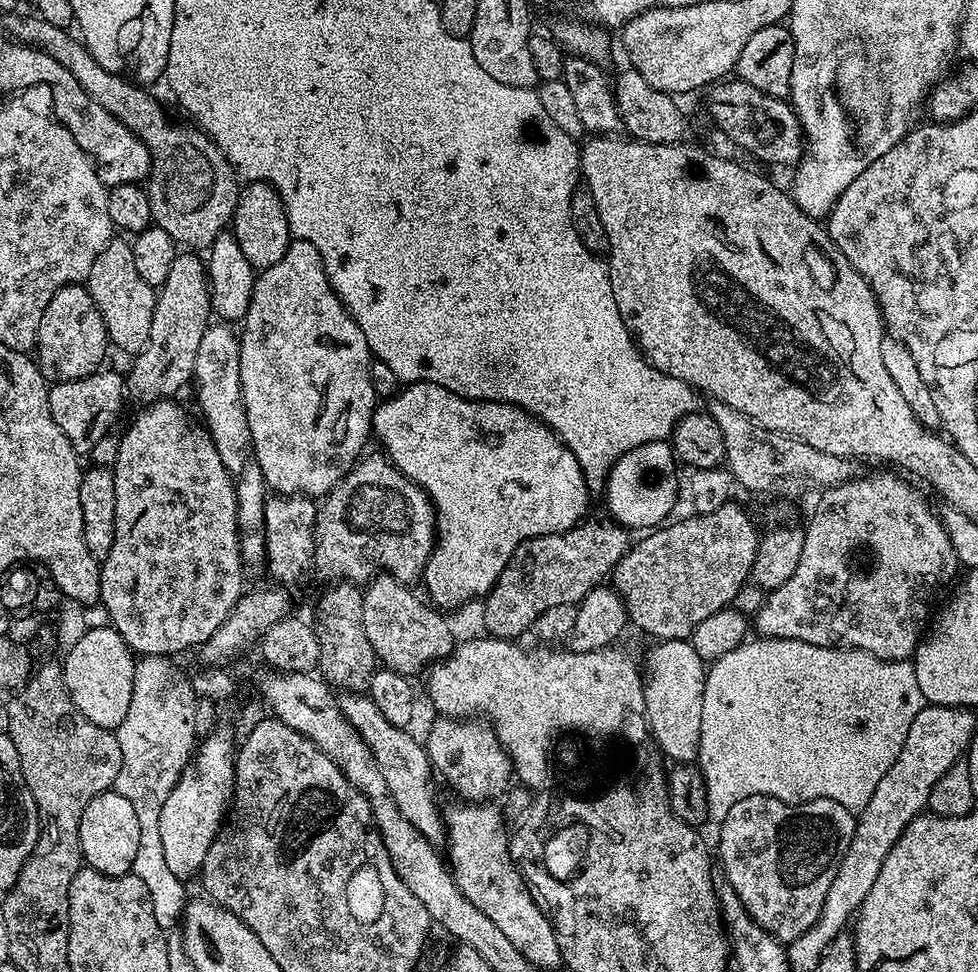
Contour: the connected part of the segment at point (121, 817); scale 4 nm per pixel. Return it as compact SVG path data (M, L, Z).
M114 790L103 792L102 795L90 802L90 806L86 806L86 810L82 814L80 855L83 863L107 876L127 876L132 870L134 854L138 854L139 837L138 814L134 814L134 806L130 806L130 802L126 802L126 798L122 798L122 794L118 794Z

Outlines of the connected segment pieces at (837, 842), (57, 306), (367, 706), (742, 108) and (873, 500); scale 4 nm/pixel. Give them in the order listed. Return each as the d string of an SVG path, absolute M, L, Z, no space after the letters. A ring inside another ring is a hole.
M756 793L753 796L747 796L738 802L734 802L734 806L730 806L726 818L719 821L718 828L720 828L720 856L718 852L719 867L720 864L724 867L724 874L728 878L728 880L726 880L727 887L732 888L734 894L738 894L742 906L752 915L754 922L758 922L758 926L762 926L766 931L771 932L772 935L781 942L791 942L806 930L810 930L814 926L816 919L820 917L824 899L830 890L830 882L834 882L834 878L836 877L836 870L840 858L844 855L844 850L848 847L848 843L852 841L854 813L850 810L846 810L846 806L842 806L830 798L814 798L813 800L793 802L791 800L780 800L778 797Z
M67 284L64 288L59 288L50 298L50 306L42 314L42 322L38 326L36 335L36 346L34 349L35 359L38 367L44 374L44 379L49 382L59 382L61 380L81 380L91 376L93 372L101 367L104 355L110 352L110 341L108 331L104 325L102 314L94 302L94 298L88 293L84 284Z
M344 694L339 697L342 714L354 726L354 730L366 742L386 778L386 786L394 798L396 808L434 845L440 846L446 840L446 820L442 808L436 805L436 792L432 789L434 769L428 758L425 745L411 736L411 731L394 726L382 718L378 706L367 694Z
M725 78L711 85L706 94L713 122L734 143L741 144L766 164L795 166L800 163L806 152L804 131L800 128L801 120L787 99L766 94L758 90L758 86L750 86L750 82L739 78Z
M876 472L873 476L860 476L857 480L841 479L835 486L829 487L823 496L828 504L818 505L813 510L808 524L806 523L802 542L802 558L798 558L798 566L794 566L794 574L790 574L790 578L786 578L782 586L767 593L760 603L759 610L754 613L756 628L760 631L757 633L764 638L797 640L823 648L857 648L863 652L869 652L871 656L877 656L879 660L909 659L915 653L916 647L920 645L922 633L929 623L928 607L932 604L931 596L955 574L956 568L958 569L956 551L946 534L943 519L937 513L936 516L932 513L931 506L906 481L899 480L898 477L891 476L888 472Z

